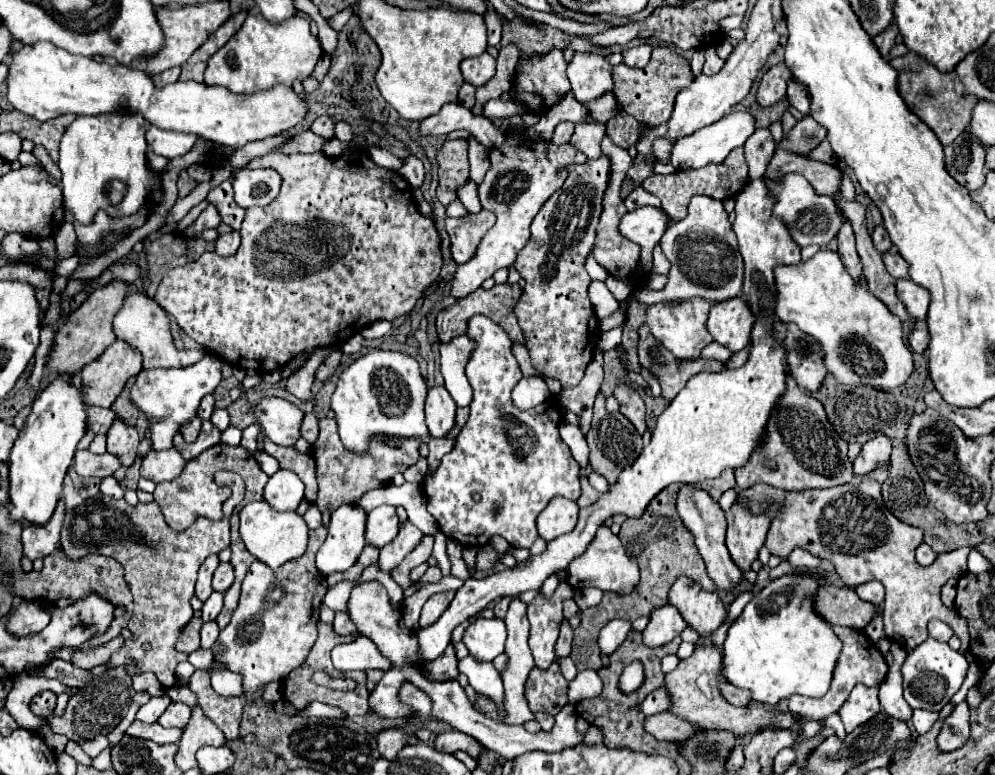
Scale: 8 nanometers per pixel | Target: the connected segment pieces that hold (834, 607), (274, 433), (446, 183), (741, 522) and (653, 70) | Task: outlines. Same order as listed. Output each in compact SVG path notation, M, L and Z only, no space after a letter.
M826 584L816 592L816 608L832 626L854 628L862 632L880 612L878 606L860 600L854 588L838 588Z
M264 396L258 404L252 404L252 414L262 428L264 438L278 446L294 446L300 438L300 424L304 412L278 396Z
M464 138L448 140L438 152L438 200L448 206L458 198L458 188L470 180L468 142Z
M738 504L730 508L726 546L740 570L750 570L752 562L758 558L758 550L764 546L768 528L770 520L766 516L752 516Z
M658 46L658 48L654 48L652 58L644 70L630 68L622 62L612 68L612 78L614 78L614 92L618 98L620 110L634 116L638 122L644 122L650 126L660 126L660 124L668 122L668 118L672 116L676 94L694 80L694 74L690 70L688 60L682 58L676 50L672 50L668 46Z

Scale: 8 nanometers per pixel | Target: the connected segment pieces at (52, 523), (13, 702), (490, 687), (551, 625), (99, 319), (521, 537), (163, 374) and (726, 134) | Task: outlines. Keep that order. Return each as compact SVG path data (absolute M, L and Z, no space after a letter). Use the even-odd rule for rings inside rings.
M60 500L56 506L56 512L52 514L52 520L48 520L48 524L42 524L42 526L26 524L24 532L22 532L24 556L28 556L30 560L36 560L36 558L44 558L50 552L54 552L54 548L60 542L60 530L64 524L64 516L66 516L66 506Z
M26 672L14 678L14 686L6 698L6 710L14 716L20 728L26 730L38 730L42 724L42 718L34 716L30 710L30 700L42 692L42 690L54 690L56 695L66 692L72 694L72 688L62 684L58 680L48 680L48 678L34 678Z
M472 656L460 660L458 664L460 672L468 678L470 686L482 694L484 698L492 700L496 704L496 712L500 718L506 716L504 710L504 684L502 684L502 674L494 668L492 662L482 662Z
M560 586L548 600L534 600L528 604L530 620L530 650L538 668L546 670L556 660L556 640L560 630L562 600L572 598L568 586Z
M112 280L110 284L96 288L88 296L88 300L58 326L58 332L54 338L54 348L50 352L50 362L48 362L50 368L58 370L58 372L74 374L82 366L90 364L96 356L100 356L116 340L112 320L122 310L126 294L128 294L128 282L122 282L122 280Z
M480 314L468 320L466 334L476 342L466 364L474 400L456 446L430 476L424 476L422 488L428 498L428 512L438 520L440 530L448 538L464 538L458 540L462 546L484 546L498 534L516 548L530 548L538 538L536 516L548 502L554 496L580 498L580 464L560 438L558 428L564 418L554 396L532 410L514 406L510 390L522 374L510 350L508 334ZM474 494L478 494L478 500Z
M206 356L200 362L188 368L156 368L156 370L142 370L132 386L132 402L148 414L150 430L152 430L152 444L154 450L168 450L172 448L172 438L178 432L180 424L188 422L206 394L212 394L222 380L220 374L220 360L216 356Z
M732 112L728 116L724 116L724 120L718 120L716 124L704 126L700 130L696 130L694 134L682 136L674 142L672 152L670 152L670 162L676 170L686 170L686 168L702 168L708 162L720 162L724 160L736 146L742 146L752 132L756 130L756 120L750 112Z

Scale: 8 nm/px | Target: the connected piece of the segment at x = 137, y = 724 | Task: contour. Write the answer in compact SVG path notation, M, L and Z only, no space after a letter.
M134 720L132 726L126 730L126 734L136 736L136 738L144 738L144 740L154 740L158 744L172 744L182 738L184 728L162 728L158 722L146 724L146 722Z

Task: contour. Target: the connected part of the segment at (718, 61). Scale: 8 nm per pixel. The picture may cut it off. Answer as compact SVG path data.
M708 44L706 48L704 48L704 52L706 52L706 62L704 62L704 74L716 74L720 68L722 68L722 64L724 64L724 60L718 56L718 52L716 52L716 44Z

